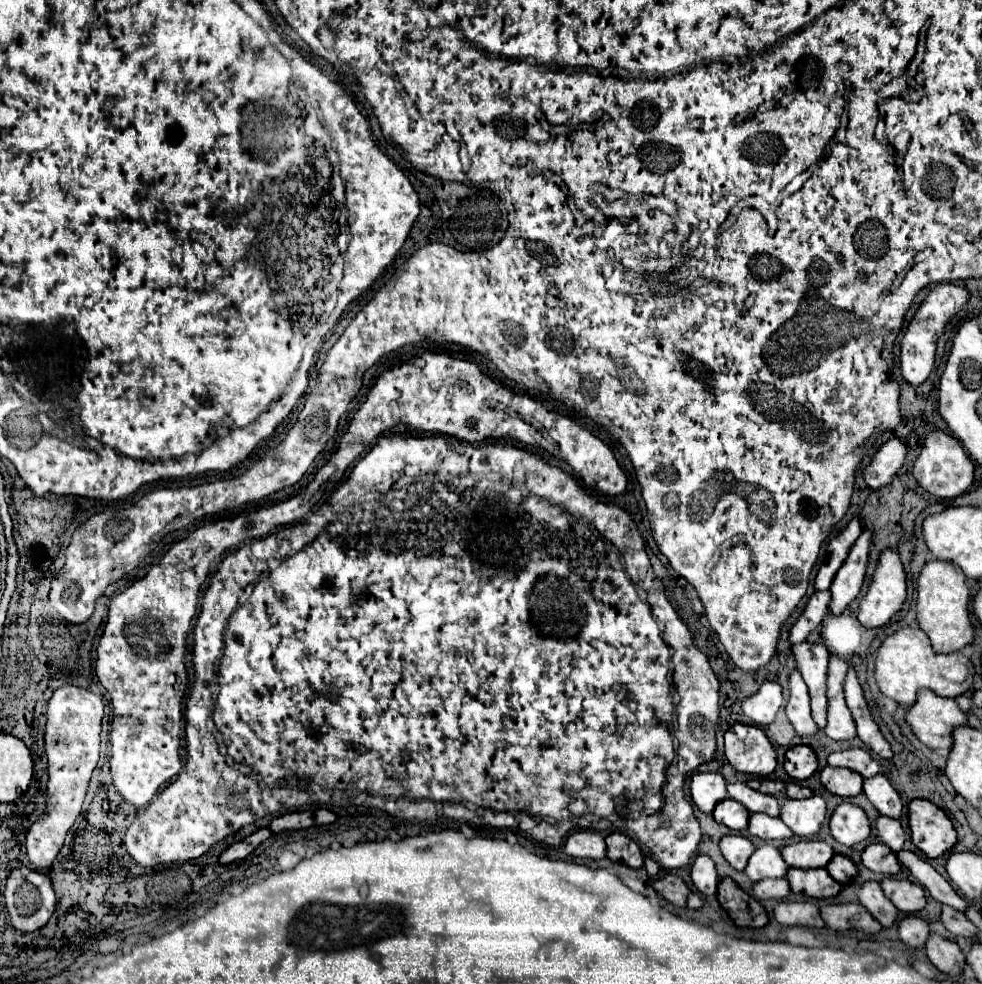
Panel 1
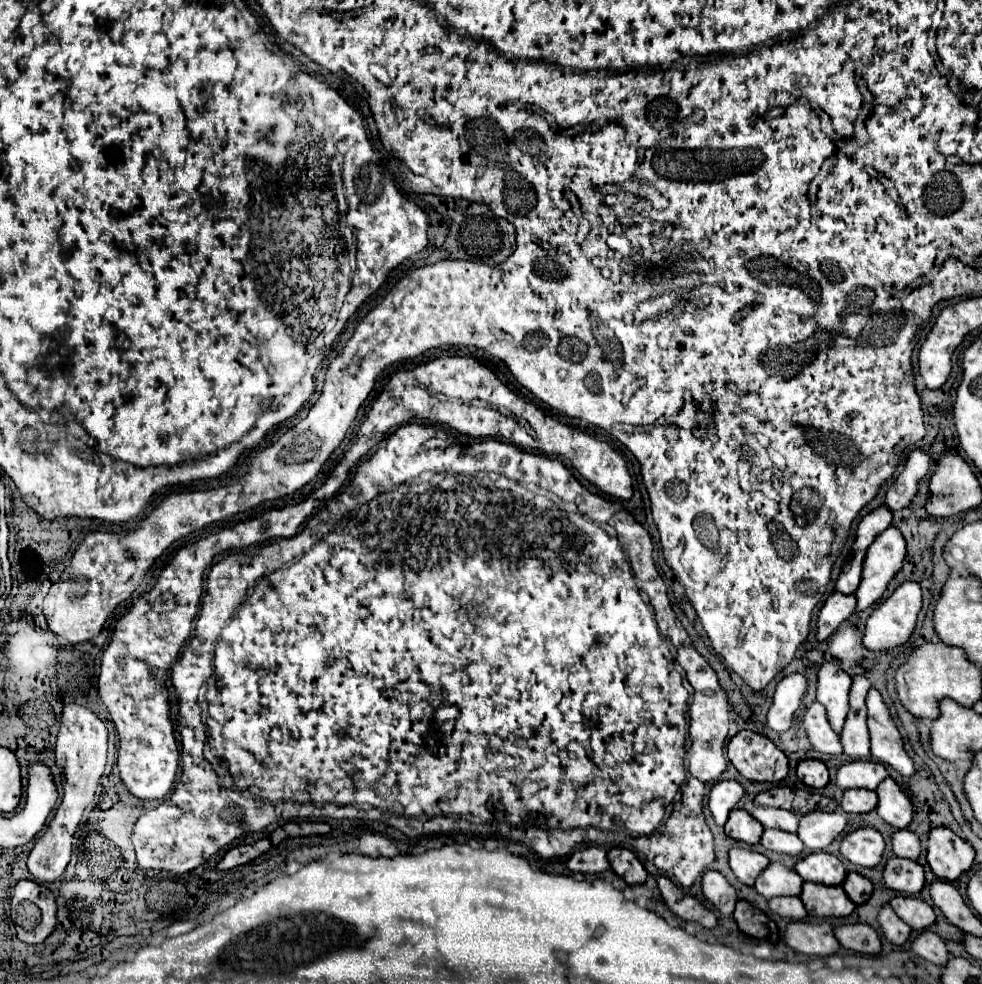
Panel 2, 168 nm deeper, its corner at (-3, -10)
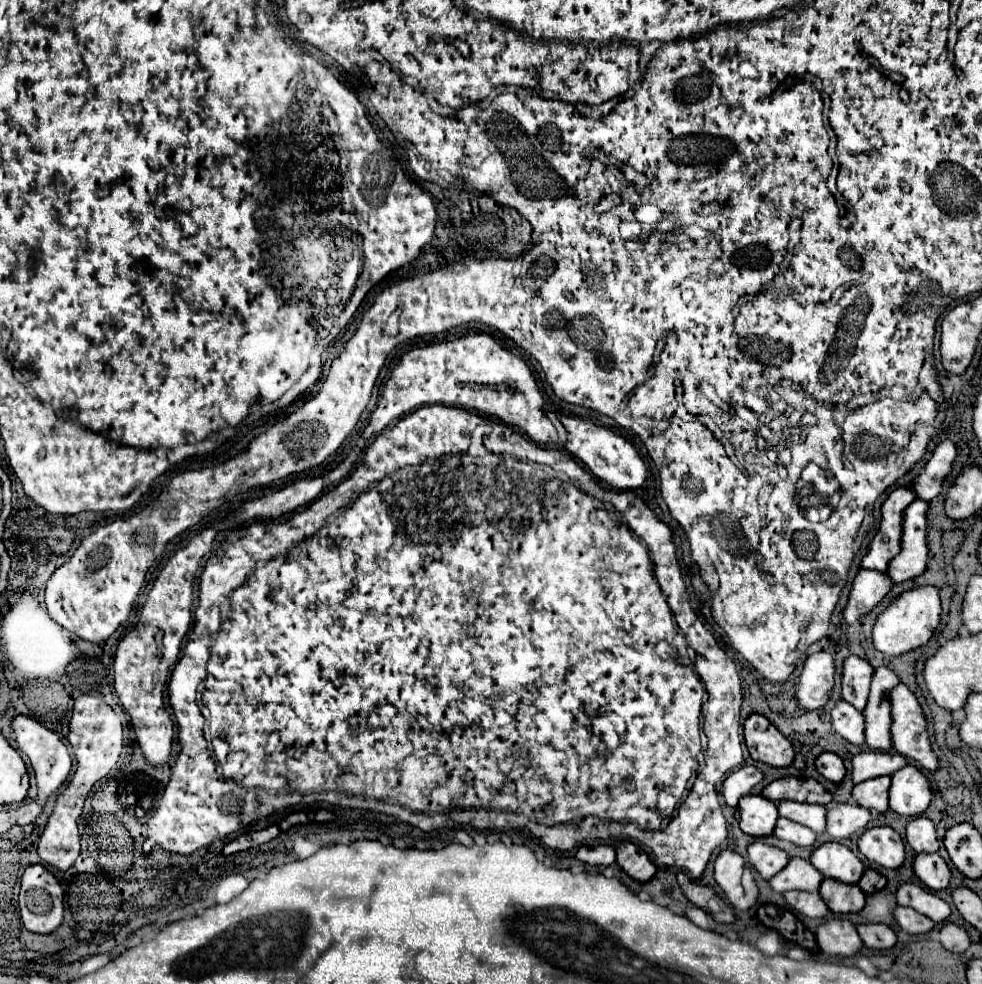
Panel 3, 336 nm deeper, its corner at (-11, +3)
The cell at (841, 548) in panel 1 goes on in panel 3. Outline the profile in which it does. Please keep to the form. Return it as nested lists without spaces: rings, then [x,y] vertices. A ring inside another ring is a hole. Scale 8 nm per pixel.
[[[909,487],[895,489],[883,503],[883,521],[879,533],[871,541],[869,553],[863,557],[863,569],[887,571],[891,559],[899,555],[901,531],[903,531],[903,511],[917,499],[915,491]]]

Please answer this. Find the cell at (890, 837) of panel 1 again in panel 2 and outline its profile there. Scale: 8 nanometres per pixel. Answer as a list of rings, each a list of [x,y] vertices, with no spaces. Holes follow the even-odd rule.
[[[907,828],[905,830],[895,830],[893,836],[891,836],[891,842],[893,842],[895,856],[917,860],[919,852],[921,852],[921,846],[919,846],[919,838],[913,832],[909,832]]]

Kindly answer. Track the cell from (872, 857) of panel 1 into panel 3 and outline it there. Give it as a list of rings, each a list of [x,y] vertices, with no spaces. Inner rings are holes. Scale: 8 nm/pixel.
[[[919,853],[913,863],[915,875],[933,891],[949,887],[951,869],[939,853]]]

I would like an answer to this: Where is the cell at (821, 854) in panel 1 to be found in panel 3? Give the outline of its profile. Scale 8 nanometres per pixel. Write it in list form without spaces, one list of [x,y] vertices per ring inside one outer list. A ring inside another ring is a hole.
[[[823,843],[813,851],[811,863],[825,877],[839,879],[843,883],[857,883],[865,871],[861,859],[841,843]]]

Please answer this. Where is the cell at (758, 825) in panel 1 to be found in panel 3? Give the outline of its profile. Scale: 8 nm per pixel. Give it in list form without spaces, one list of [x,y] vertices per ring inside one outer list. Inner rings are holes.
[[[779,817],[777,821],[777,827],[775,827],[775,835],[783,841],[789,841],[793,845],[799,845],[799,847],[811,847],[815,843],[815,833],[805,827],[805,825],[799,825],[795,821],[789,821],[785,817]]]

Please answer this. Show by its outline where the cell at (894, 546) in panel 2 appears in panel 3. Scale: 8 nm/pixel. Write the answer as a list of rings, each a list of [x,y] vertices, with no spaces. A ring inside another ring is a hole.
[[[913,501],[903,515],[903,547],[889,563],[887,575],[895,583],[913,579],[927,569],[927,511],[929,501]]]

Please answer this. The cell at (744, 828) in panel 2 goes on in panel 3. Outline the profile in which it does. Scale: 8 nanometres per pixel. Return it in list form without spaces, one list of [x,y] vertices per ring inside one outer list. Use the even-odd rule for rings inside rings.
[[[747,795],[739,799],[737,821],[741,829],[751,837],[767,837],[777,823],[777,807],[761,795]]]

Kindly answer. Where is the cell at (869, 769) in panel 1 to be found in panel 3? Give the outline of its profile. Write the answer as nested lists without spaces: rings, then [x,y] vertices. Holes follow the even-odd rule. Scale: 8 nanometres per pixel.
[[[863,751],[853,757],[853,783],[861,783],[881,775],[893,775],[897,769],[905,765],[907,765],[907,759],[899,753]]]

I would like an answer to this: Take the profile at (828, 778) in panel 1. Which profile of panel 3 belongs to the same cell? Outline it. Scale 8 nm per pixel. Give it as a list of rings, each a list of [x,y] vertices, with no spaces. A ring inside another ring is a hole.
[[[891,777],[863,781],[863,783],[855,785],[853,797],[859,805],[863,805],[867,809],[877,809],[879,813],[885,813],[885,811],[889,811],[889,803],[887,803],[889,785],[891,785]]]

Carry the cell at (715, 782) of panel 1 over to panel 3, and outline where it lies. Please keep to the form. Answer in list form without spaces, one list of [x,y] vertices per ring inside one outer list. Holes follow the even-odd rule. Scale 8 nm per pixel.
[[[743,765],[737,771],[733,771],[723,781],[723,797],[729,807],[737,807],[739,799],[743,795],[749,795],[749,791],[763,779],[763,773],[753,765]]]

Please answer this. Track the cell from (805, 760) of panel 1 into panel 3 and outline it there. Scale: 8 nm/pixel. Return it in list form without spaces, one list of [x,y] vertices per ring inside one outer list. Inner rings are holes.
[[[821,753],[815,759],[815,767],[827,781],[831,781],[835,785],[839,785],[845,779],[845,773],[847,773],[841,757],[835,755],[835,753]]]

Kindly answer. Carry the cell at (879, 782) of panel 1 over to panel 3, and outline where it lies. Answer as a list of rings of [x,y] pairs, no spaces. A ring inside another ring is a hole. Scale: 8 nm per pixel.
[[[905,765],[891,775],[889,807],[897,815],[917,817],[925,813],[931,803],[931,797],[931,785],[915,765]]]

